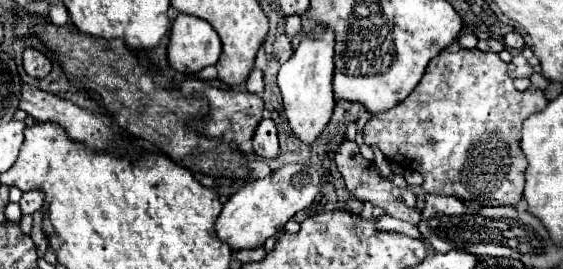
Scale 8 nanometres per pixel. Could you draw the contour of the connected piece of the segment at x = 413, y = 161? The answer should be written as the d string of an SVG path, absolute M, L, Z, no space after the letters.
M453 42L429 62L419 86L401 104L367 122L363 136L367 146L377 146L391 162L401 164L405 170L421 172L425 178L423 190L429 194L457 196L489 206L513 206L523 196L523 176L527 168L527 158L519 144L521 124L527 116L541 112L547 104L541 90L515 90L513 78L507 74L507 64L499 54L481 52L477 48L467 50Z

